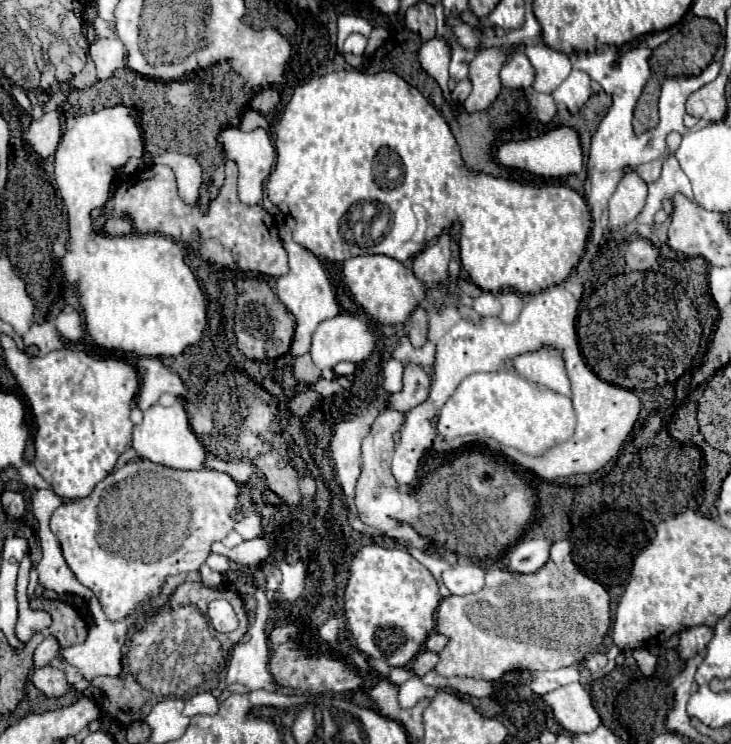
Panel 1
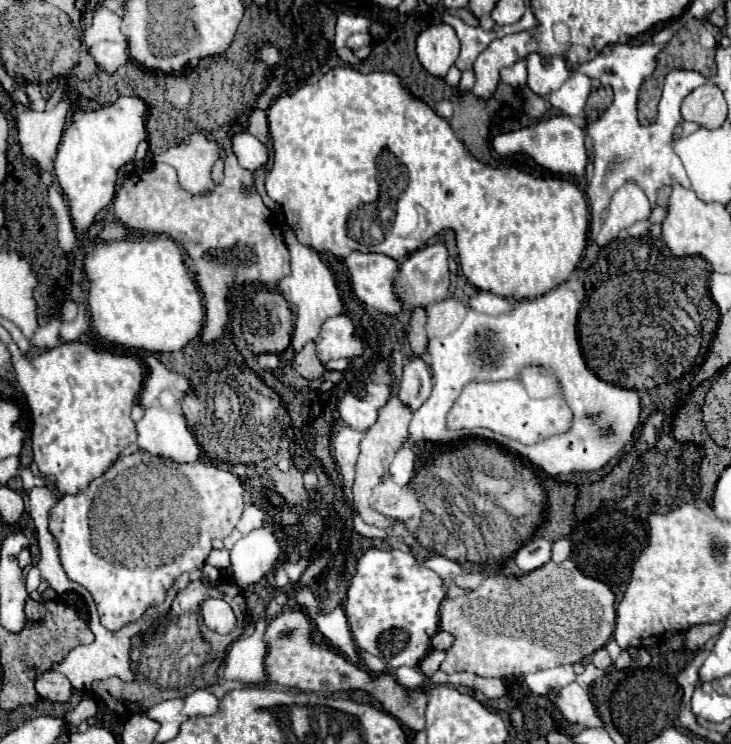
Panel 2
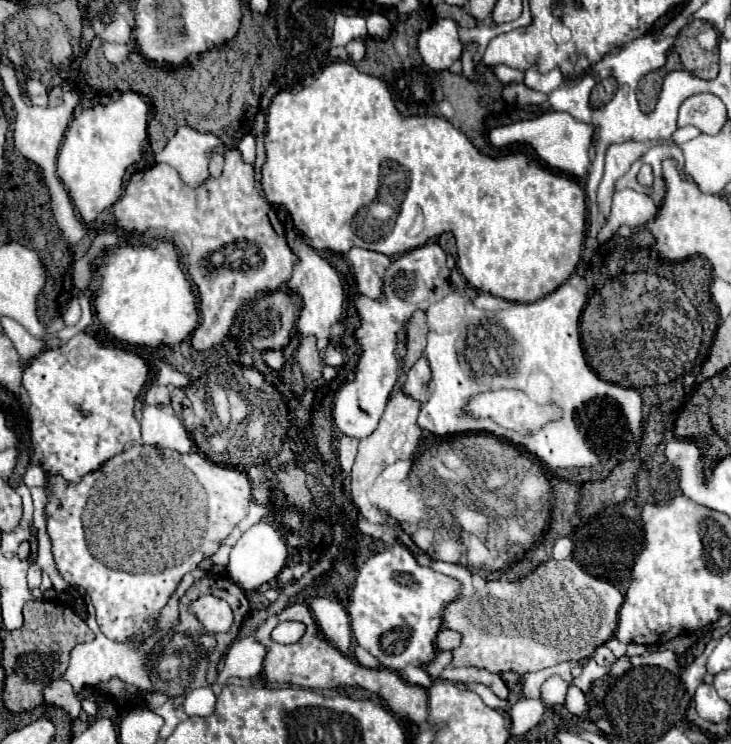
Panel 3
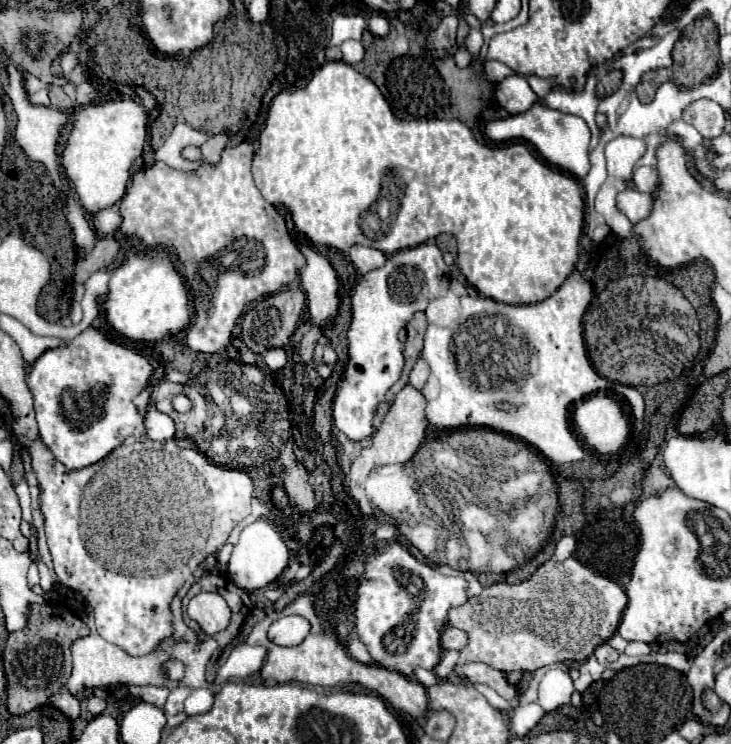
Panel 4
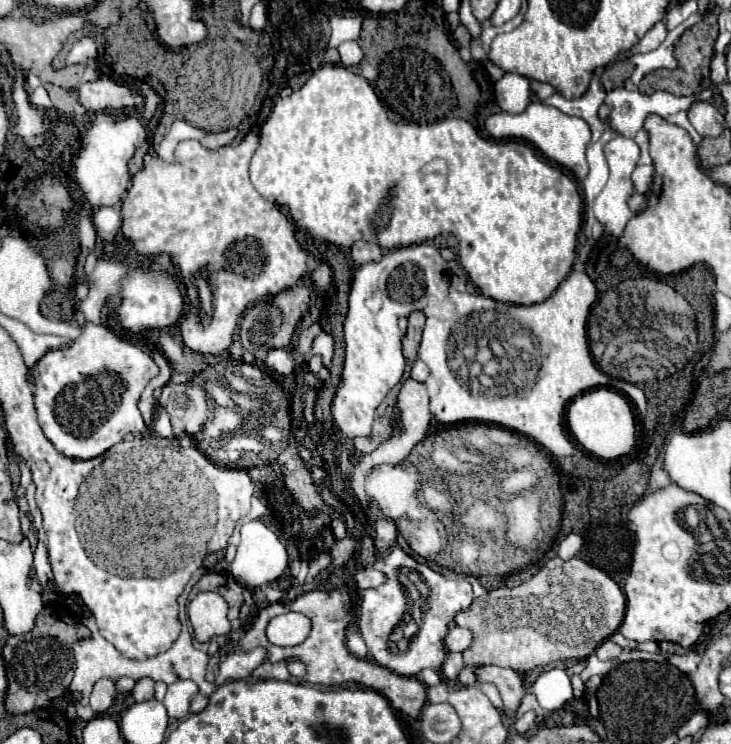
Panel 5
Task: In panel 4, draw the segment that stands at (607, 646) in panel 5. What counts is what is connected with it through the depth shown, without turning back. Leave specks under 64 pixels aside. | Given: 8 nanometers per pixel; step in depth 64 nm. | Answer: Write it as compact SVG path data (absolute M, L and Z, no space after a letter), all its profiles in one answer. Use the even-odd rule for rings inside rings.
M604 642L604 644L600 644L600 646L596 648L594 656L596 656L596 660L598 660L600 664L610 664L610 662L616 662L620 654L618 654L608 642Z

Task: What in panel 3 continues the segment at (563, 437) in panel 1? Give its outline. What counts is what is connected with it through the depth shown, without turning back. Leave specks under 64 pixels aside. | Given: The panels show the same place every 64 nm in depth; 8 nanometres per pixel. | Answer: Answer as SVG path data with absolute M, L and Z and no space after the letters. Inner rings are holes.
M502 388L502 390L488 390L488 392L480 392L474 398L470 398L464 406L464 414L472 416L472 418L492 418L498 426L520 432L520 434L532 434L534 430L538 430L540 426L558 420L562 416L562 410L554 404L536 404L532 402L522 390L516 388Z

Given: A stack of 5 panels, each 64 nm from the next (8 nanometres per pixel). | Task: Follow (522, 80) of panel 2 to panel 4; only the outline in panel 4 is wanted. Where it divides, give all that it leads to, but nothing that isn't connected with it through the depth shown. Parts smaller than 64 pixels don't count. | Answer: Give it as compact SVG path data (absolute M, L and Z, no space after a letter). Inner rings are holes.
M485 61L484 68L488 78L494 80L494 82L500 82L500 80L516 74L516 72L512 72L508 66L504 66L504 64L500 64L500 62L497 61Z

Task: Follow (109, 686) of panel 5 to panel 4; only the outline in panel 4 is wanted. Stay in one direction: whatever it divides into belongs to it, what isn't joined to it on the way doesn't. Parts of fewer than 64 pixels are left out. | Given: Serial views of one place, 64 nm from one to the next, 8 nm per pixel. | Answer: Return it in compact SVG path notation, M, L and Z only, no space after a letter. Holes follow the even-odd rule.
M100 688L100 690L94 690L94 696L88 698L88 712L90 712L92 716L98 716L98 714L106 708L104 694L108 694L106 688Z

